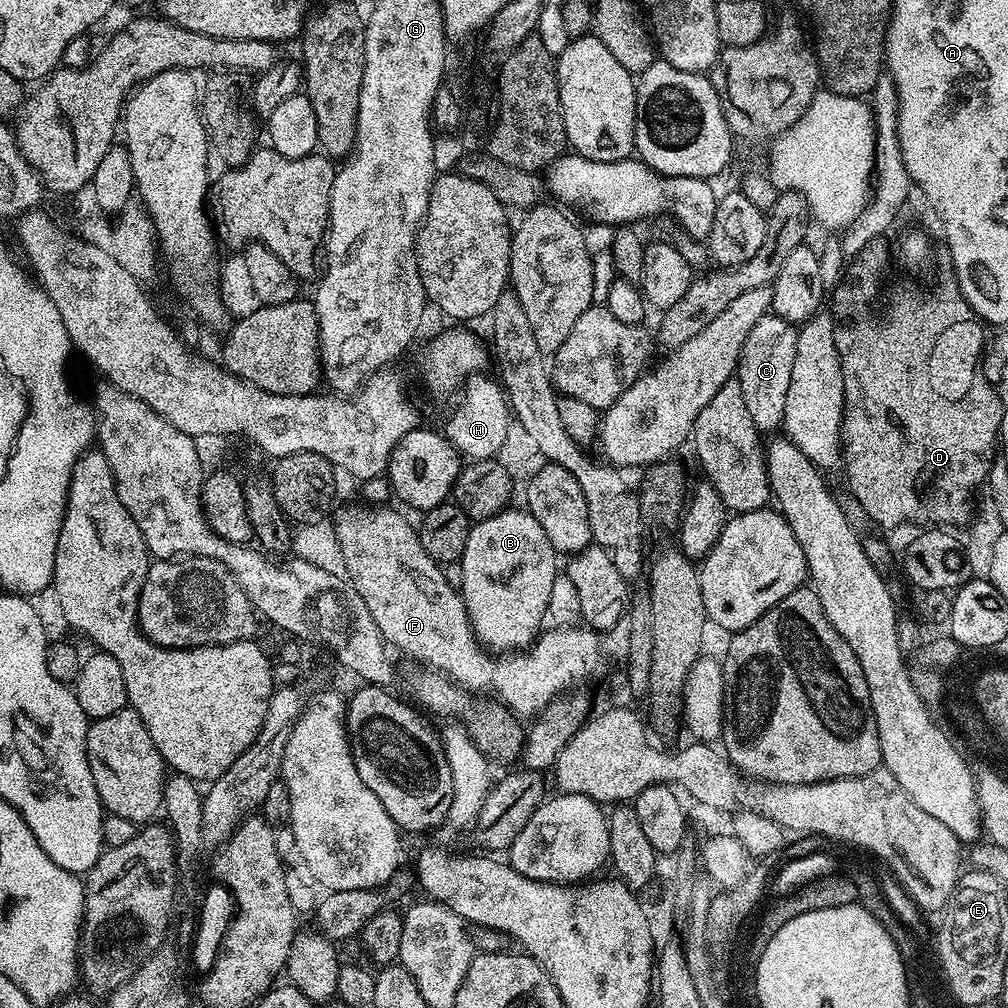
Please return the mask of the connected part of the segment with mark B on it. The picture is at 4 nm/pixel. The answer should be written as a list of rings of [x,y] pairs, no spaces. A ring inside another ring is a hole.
[[[509,506],[490,518],[473,523],[466,538],[466,550],[458,561],[458,569],[460,568],[458,591],[464,597],[472,632],[485,649],[496,654],[515,654],[527,649],[540,635],[542,631],[540,623],[545,623],[550,602],[550,586],[554,586],[554,578],[558,574],[556,560],[558,553],[550,546],[546,530],[538,526],[538,522],[527,510],[519,512],[516,506]]]

